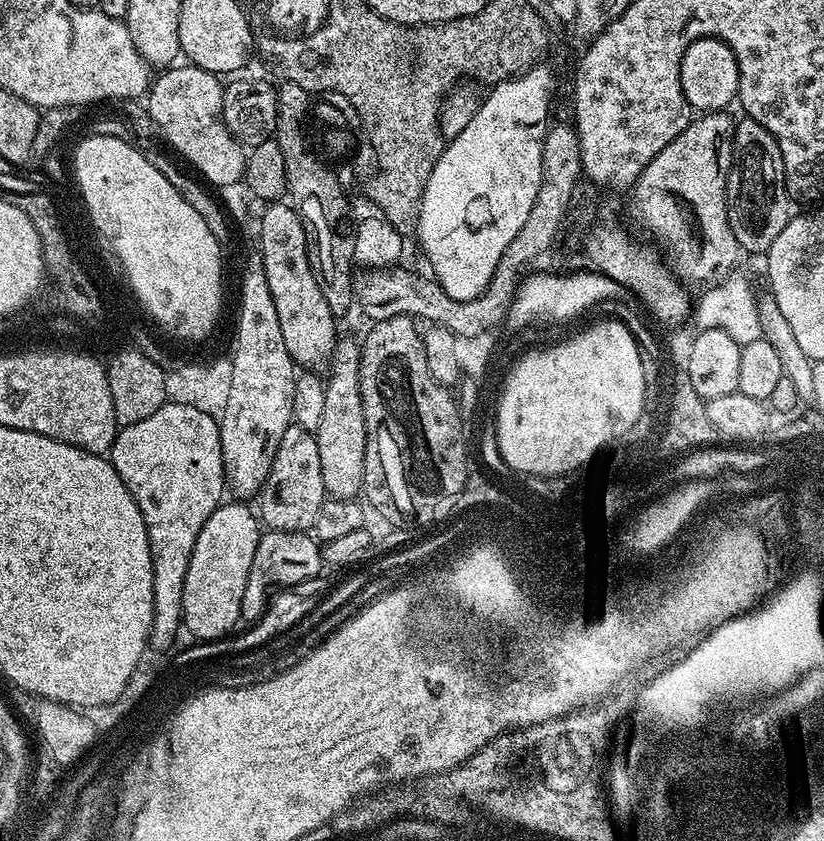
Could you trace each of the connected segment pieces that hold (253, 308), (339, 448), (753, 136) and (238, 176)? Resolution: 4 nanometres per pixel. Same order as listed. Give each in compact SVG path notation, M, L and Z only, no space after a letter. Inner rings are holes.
M252 250L249 254L240 280L244 284L244 312L235 322L234 334L240 338L239 351L230 356L236 375L223 429L229 472L233 473L234 479L231 495L252 498L252 488L267 485L282 436L294 423L292 407L298 364L286 348L286 338L282 338L282 322L278 322L274 300L268 298L264 263L259 251Z
M335 352L330 367L332 377L326 380L321 424L314 432L318 446L316 459L322 462L325 493L333 500L351 500L359 497L364 484L364 459L370 456L370 424L360 397L360 352Z
M751 118L736 120L736 143L732 153L732 169L728 172L728 225L745 253L767 253L774 238L786 230L794 215L794 201L784 185L782 150L774 142L774 134L766 126L758 126Z
M195 66L180 67L169 67L151 81L146 107L152 123L168 139L167 147L181 161L189 160L210 183L220 188L239 185L244 178L246 148L234 135L224 114L225 81L220 81L223 79L217 73Z

